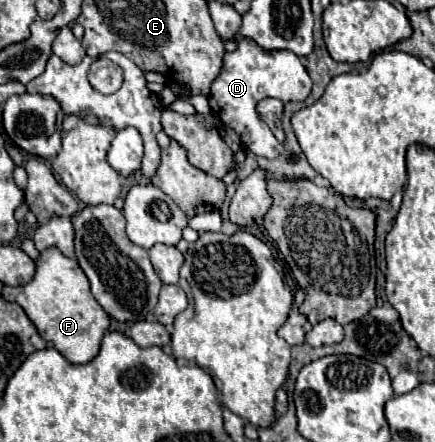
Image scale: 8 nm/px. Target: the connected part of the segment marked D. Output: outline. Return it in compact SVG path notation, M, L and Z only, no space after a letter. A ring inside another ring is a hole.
M240 39L232 53L224 55L224 67L210 87L210 109L216 121L240 135L242 145L254 155L274 159L282 153L282 143L276 141L274 133L264 125L256 113L256 103L266 97L276 97L280 101L304 101L310 95L312 79L306 73L300 57L292 51L266 51L252 39ZM278 143L278 153L276 153Z

